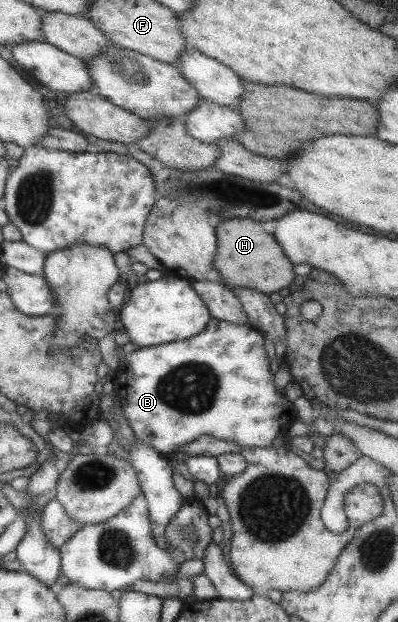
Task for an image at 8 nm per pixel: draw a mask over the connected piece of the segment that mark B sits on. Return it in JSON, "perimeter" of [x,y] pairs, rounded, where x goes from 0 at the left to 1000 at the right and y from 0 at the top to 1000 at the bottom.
{"perimeter":[[[533,510],[520,527],[510,534],[503,534],[503,539],[487,540],[485,543],[362,559],[344,558],[332,569],[309,571],[302,577],[294,595],[276,603],[274,609],[291,624],[314,672],[334,690],[339,703],[387,719],[387,723],[397,727],[415,732],[432,732],[437,723],[457,720],[462,714],[487,711],[487,707],[508,699],[528,699],[548,706],[588,709],[595,717],[606,717],[606,720],[678,719],[693,701],[719,701],[734,680],[749,670],[736,646],[711,635],[706,627],[693,625],[693,621],[688,619],[691,592],[668,566],[663,550],[666,540],[658,534],[638,529],[628,521],[580,521],[578,518],[565,518],[563,514]]]}

